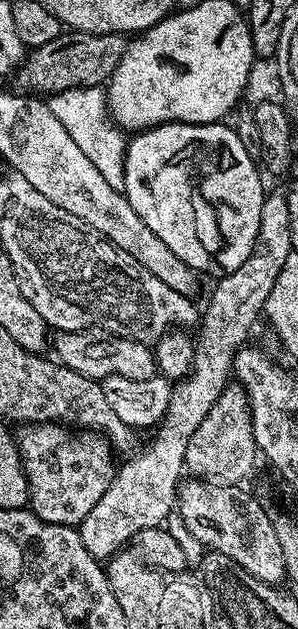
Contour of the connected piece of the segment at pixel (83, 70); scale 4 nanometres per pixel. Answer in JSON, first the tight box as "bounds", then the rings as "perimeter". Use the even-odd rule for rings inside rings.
{"bounds":[16,32,127,96],"perimeter":[[[63,32],[56,40],[33,47],[23,57],[22,65],[16,71],[16,79],[23,86],[19,86],[23,91],[38,96],[53,96],[81,86],[102,86],[109,82],[116,64],[120,64],[127,45],[127,39],[120,34]]]}

